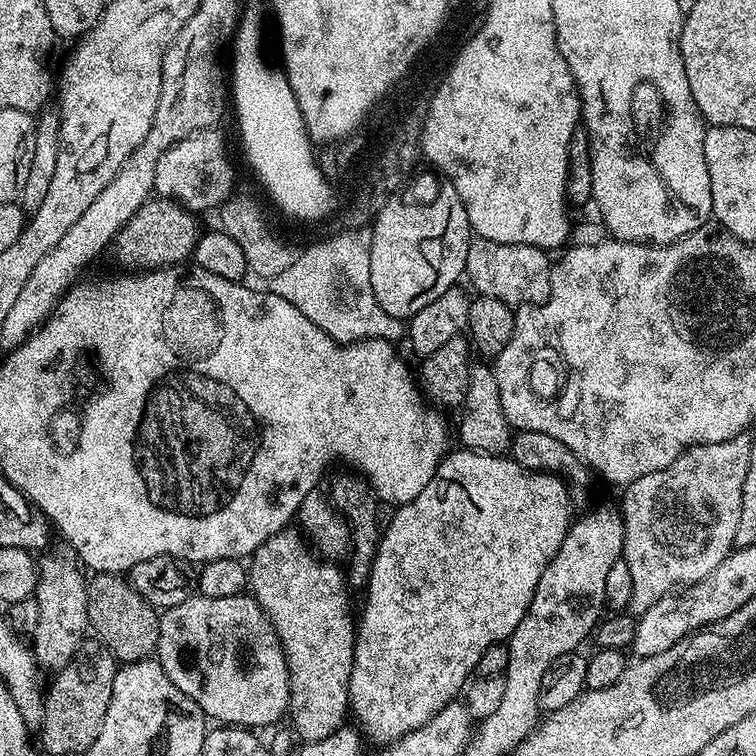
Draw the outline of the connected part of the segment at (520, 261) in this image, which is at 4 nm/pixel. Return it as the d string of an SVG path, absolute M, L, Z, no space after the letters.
M473 239L466 254L466 280L472 283L473 293L498 298L513 306L541 304L548 300L552 289L552 269L549 253L532 244L499 244Z

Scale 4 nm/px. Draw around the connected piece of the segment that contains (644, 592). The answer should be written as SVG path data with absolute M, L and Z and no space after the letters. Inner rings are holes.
M741 434L735 436L733 440L727 440L721 444L694 444L690 448L684 449L677 460L670 462L670 466L646 474L626 485L623 489L624 508L622 507L624 517L624 554L622 559L626 562L626 566L630 566L630 578L634 581L634 594L627 607L629 613L639 614L650 610L650 606L654 606L654 602L658 602L668 593L706 578L706 574L710 574L710 570L714 570L714 566L718 566L718 562L722 562L722 558L726 558L729 552L733 551L738 534L738 518L742 515L742 485L746 482L746 469L749 466L750 440L747 435Z

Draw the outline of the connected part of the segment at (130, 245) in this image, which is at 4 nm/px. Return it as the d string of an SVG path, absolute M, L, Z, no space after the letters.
M149 198L138 214L134 214L134 218L130 218L116 234L114 249L117 262L124 267L121 269L151 270L183 265L187 261L184 259L187 256L189 259L196 250L196 220L197 217L177 200Z

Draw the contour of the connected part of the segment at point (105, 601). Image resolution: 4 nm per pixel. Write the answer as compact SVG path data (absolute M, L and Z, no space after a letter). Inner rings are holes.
M97 572L88 580L88 626L120 664L149 659L156 651L160 618L157 609L133 590L123 575Z

